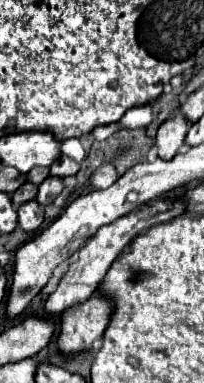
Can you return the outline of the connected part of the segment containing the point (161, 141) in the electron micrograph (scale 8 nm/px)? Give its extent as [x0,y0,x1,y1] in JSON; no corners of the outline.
[154,111,188,161]

